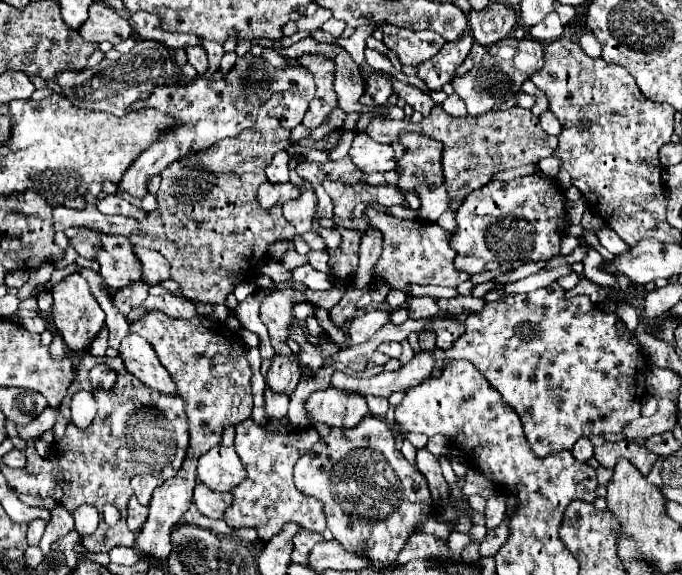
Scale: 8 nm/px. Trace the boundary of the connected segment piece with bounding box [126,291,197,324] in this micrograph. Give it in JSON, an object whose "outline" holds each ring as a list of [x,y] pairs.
{"outline":[[[178,291],[167,293],[166,296],[148,296],[138,308],[130,310],[126,320],[132,324],[134,320],[138,320],[138,316],[144,316],[150,310],[160,310],[160,312],[174,316],[176,319],[188,319],[197,315],[194,302],[186,300]]]}

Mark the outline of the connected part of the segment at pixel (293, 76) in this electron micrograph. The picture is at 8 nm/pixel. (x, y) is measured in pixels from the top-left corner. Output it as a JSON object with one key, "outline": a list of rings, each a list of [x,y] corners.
{"outline":[[[246,52],[220,80],[196,78],[188,84],[166,84],[162,88],[154,88],[154,92],[146,100],[132,104],[130,110],[156,108],[160,112],[166,112],[170,118],[174,118],[176,124],[174,128],[170,128],[170,132],[166,132],[166,136],[162,136],[162,140],[150,144],[150,148],[146,148],[146,152],[142,152],[142,156],[138,156],[134,164],[130,164],[126,176],[122,176],[118,190],[128,192],[136,198],[146,196],[146,182],[152,176],[160,174],[160,170],[166,168],[172,160],[186,156],[188,152],[206,148],[216,140],[234,138],[244,128],[250,128],[258,118],[258,108],[266,100],[270,100],[274,92],[282,94],[280,104],[273,109],[275,117],[284,128],[296,128],[302,122],[310,100],[314,98],[316,86],[310,72],[306,72],[306,68],[302,68],[296,58],[288,60],[290,64],[286,64],[286,68],[270,68],[270,64],[266,64],[260,56]]]}

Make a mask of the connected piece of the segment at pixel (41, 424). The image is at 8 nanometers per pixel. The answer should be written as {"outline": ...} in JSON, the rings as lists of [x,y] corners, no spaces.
{"outline":[[[46,408],[46,410],[42,412],[42,416],[38,416],[38,420],[34,420],[30,426],[18,428],[20,438],[26,440],[26,442],[32,440],[32,438],[38,438],[42,432],[46,432],[46,430],[50,430],[50,428],[54,426],[54,418],[56,418],[56,414],[54,414],[50,408]]]}

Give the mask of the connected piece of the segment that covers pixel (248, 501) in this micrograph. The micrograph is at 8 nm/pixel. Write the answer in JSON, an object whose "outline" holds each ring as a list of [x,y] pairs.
{"outline":[[[250,418],[238,424],[234,448],[246,468],[246,478],[242,484],[230,490],[234,500],[224,512],[226,524],[230,528],[256,528],[262,540],[270,540],[286,522],[296,522],[300,528],[322,534],[326,530],[326,514],[322,502],[298,492],[292,478],[296,460],[306,454],[318,440],[320,436],[314,428],[296,430],[290,432],[290,436],[266,436],[266,430],[260,424],[254,424]]]}

